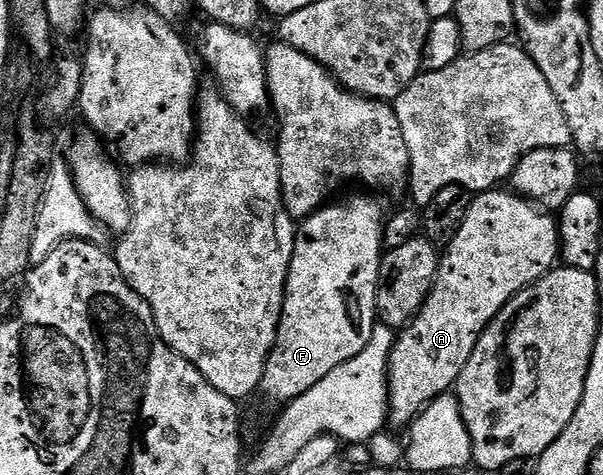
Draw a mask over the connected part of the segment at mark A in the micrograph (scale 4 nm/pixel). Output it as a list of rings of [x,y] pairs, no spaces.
[[[490,190],[474,195],[467,218],[459,226],[459,234],[444,249],[437,281],[425,299],[425,305],[411,323],[400,329],[389,358],[389,414],[390,425],[408,429],[418,414],[428,408],[435,398],[446,395],[456,385],[463,366],[471,358],[481,335],[511,302],[515,294],[536,285],[558,267],[561,255],[561,230],[556,219],[536,203],[512,190]]]

